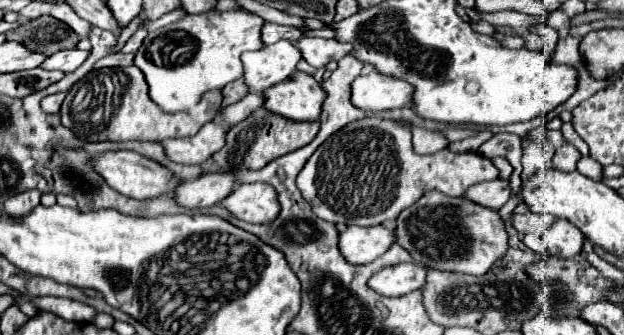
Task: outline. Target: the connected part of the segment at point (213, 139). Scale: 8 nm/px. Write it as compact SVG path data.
M208 122L200 128L196 136L162 140L162 148L168 160L178 164L202 164L214 152L218 152L226 142L226 128L218 122Z

